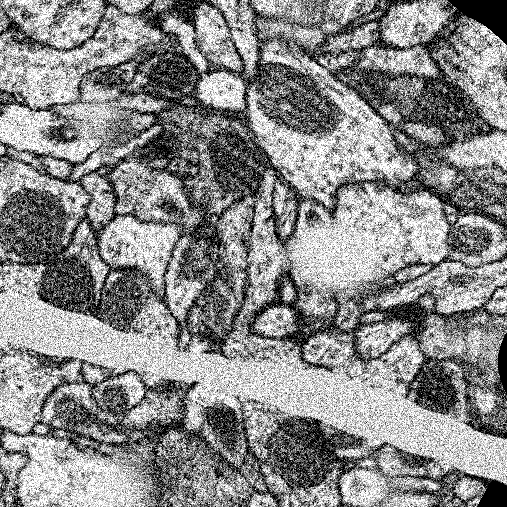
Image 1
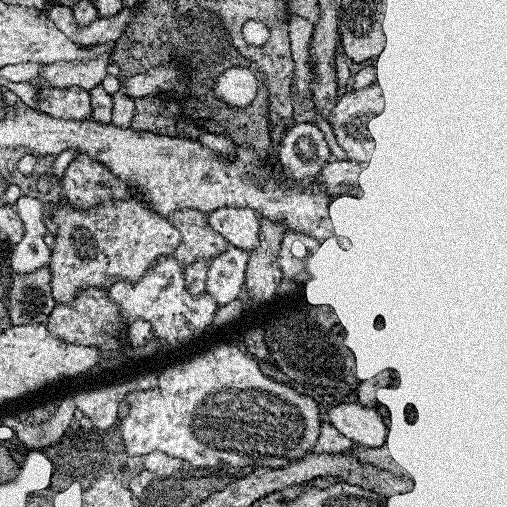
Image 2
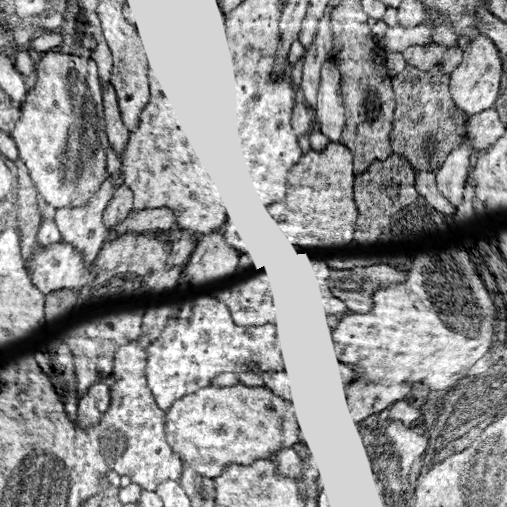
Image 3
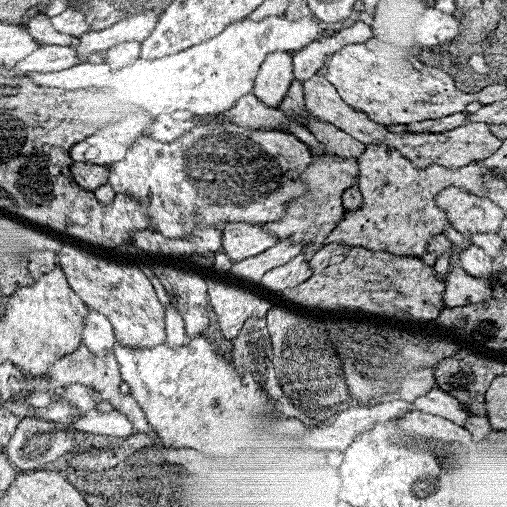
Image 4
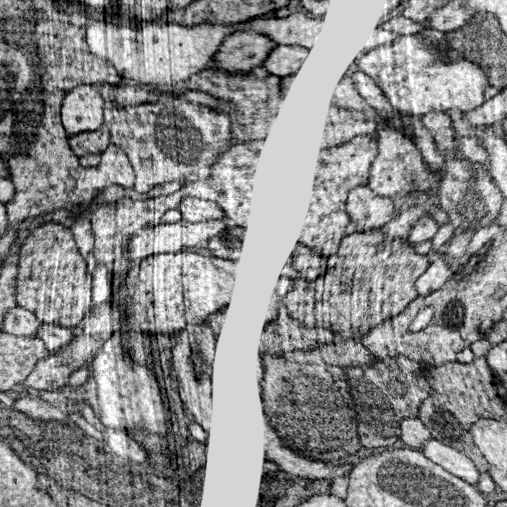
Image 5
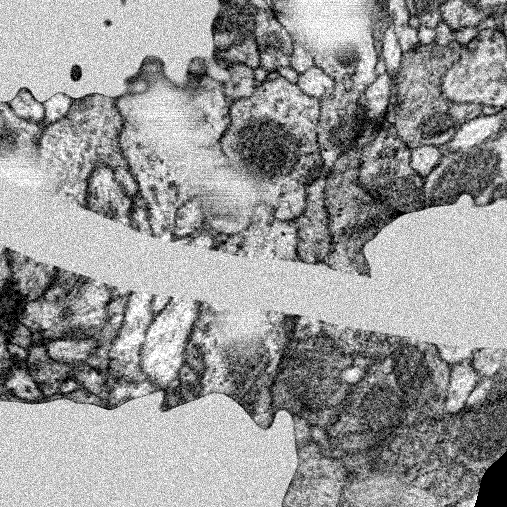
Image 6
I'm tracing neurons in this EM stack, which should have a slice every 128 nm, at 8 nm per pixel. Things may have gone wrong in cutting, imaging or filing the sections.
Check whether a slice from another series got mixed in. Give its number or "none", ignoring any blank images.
none

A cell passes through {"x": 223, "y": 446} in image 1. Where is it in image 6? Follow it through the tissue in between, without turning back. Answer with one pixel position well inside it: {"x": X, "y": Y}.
{"x": 189, "y": 219}

